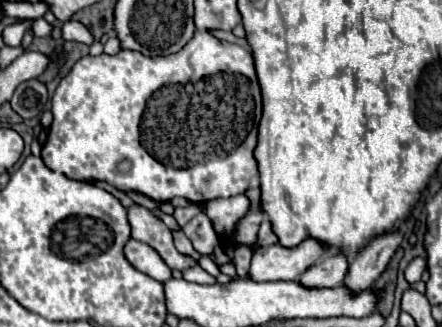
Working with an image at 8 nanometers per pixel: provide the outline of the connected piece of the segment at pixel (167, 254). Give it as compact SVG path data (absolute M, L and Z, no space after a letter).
M132 204L128 208L128 224L130 224L130 236L134 240L152 246L170 268L182 270L186 268L186 264L190 264L192 258L180 254L174 248L170 228L160 220L152 220L152 212L148 208L140 204Z

